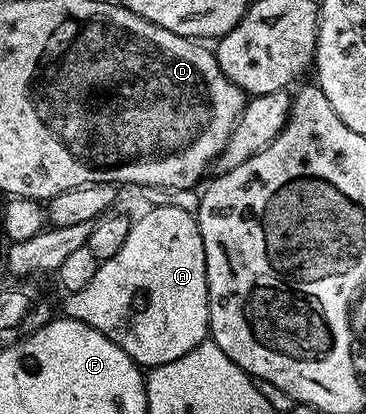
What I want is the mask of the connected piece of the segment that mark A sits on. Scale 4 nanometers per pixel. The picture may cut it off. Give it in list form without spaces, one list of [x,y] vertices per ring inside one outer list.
[[[153,206],[133,221],[118,256],[100,263],[94,280],[65,297],[63,313],[102,332],[141,368],[170,364],[209,337],[206,252],[195,213]]]

